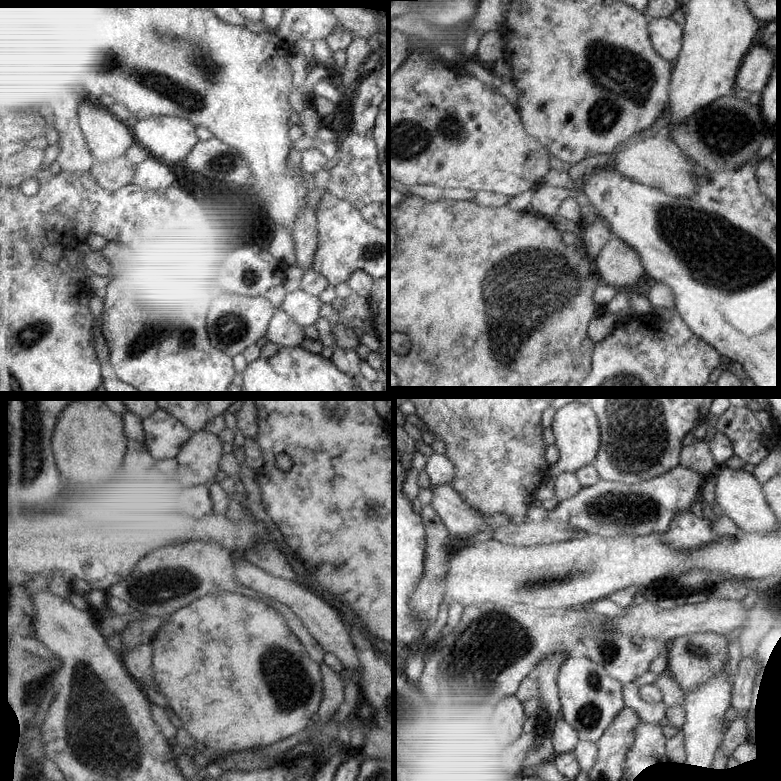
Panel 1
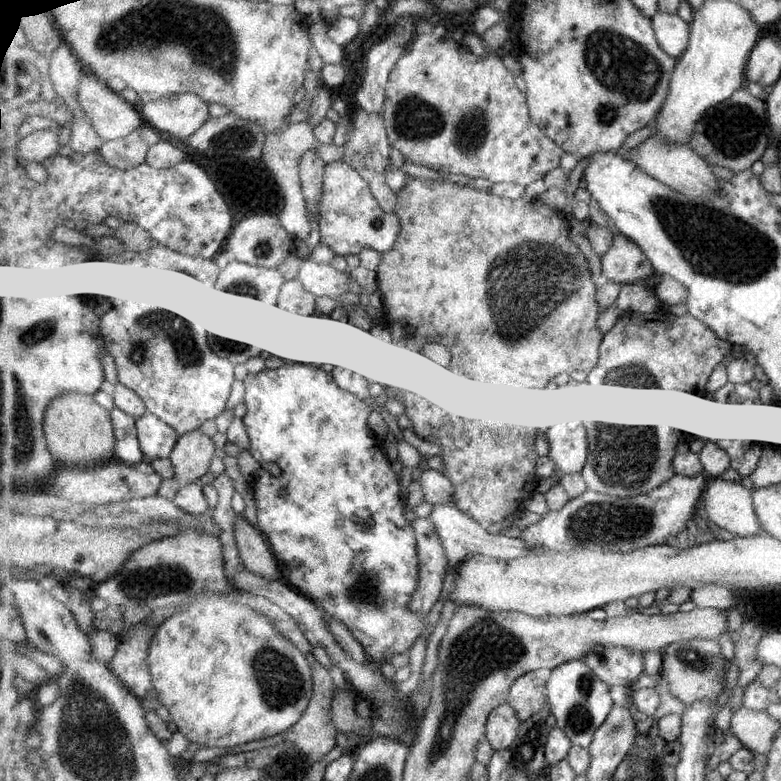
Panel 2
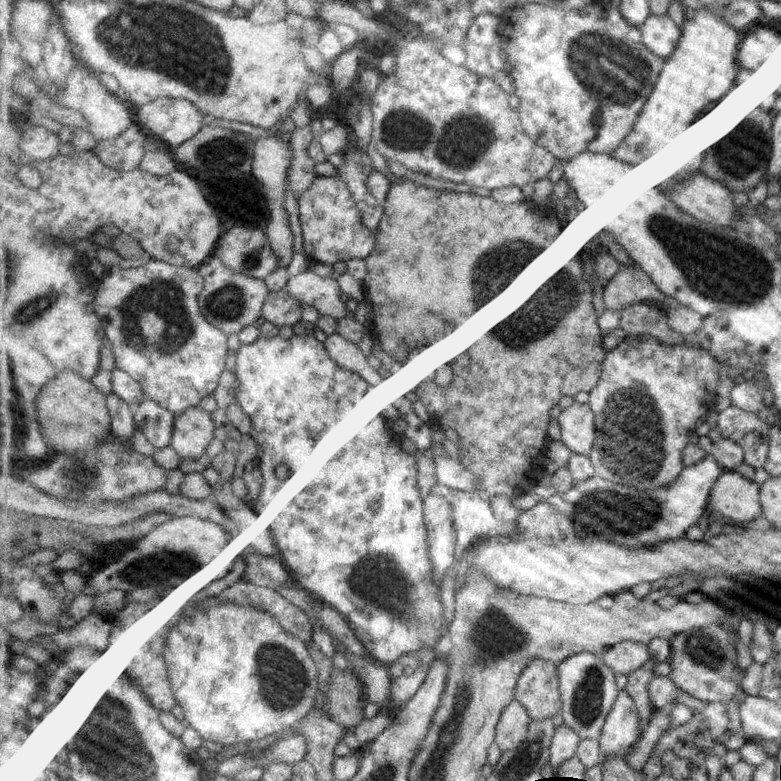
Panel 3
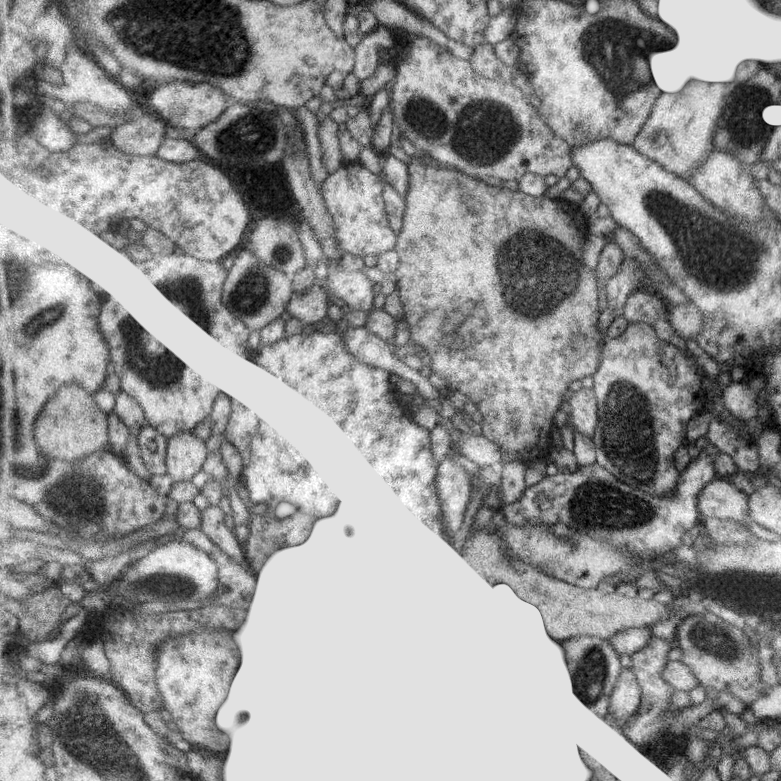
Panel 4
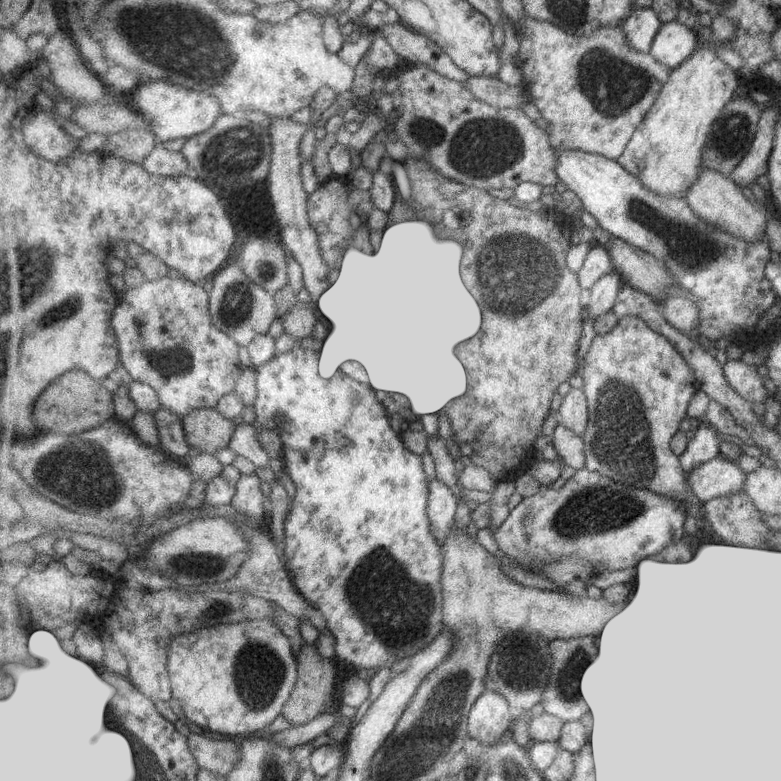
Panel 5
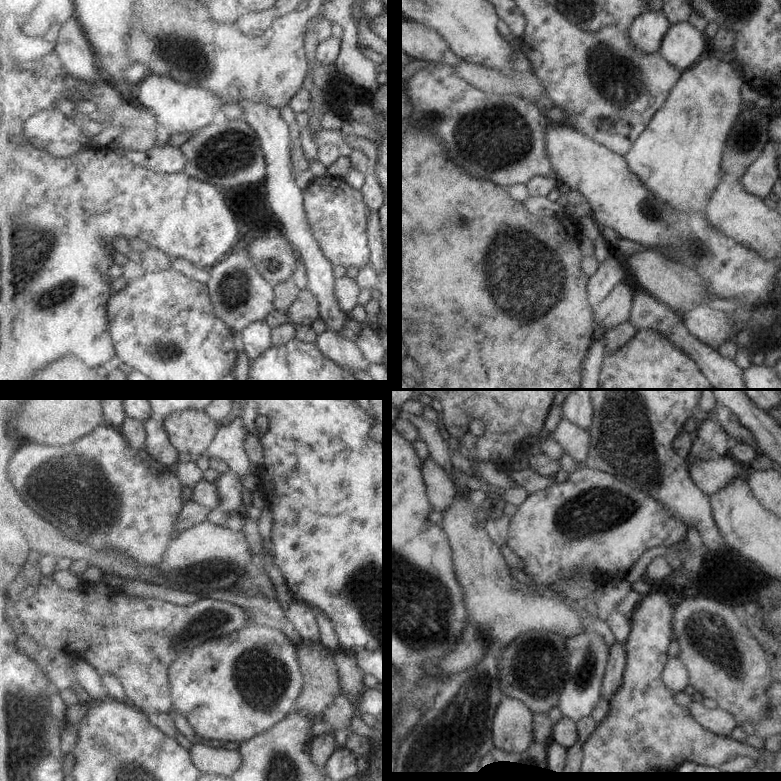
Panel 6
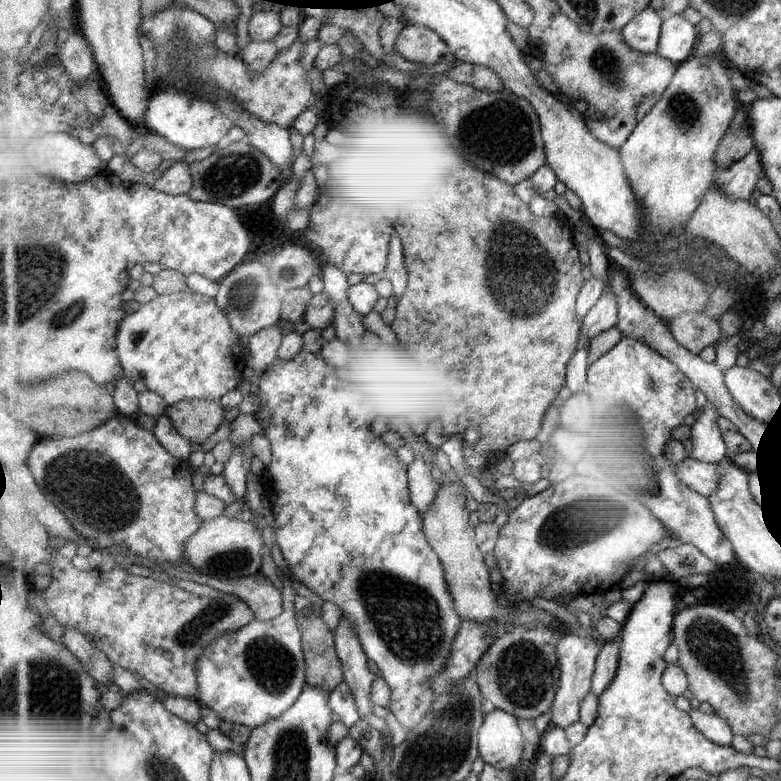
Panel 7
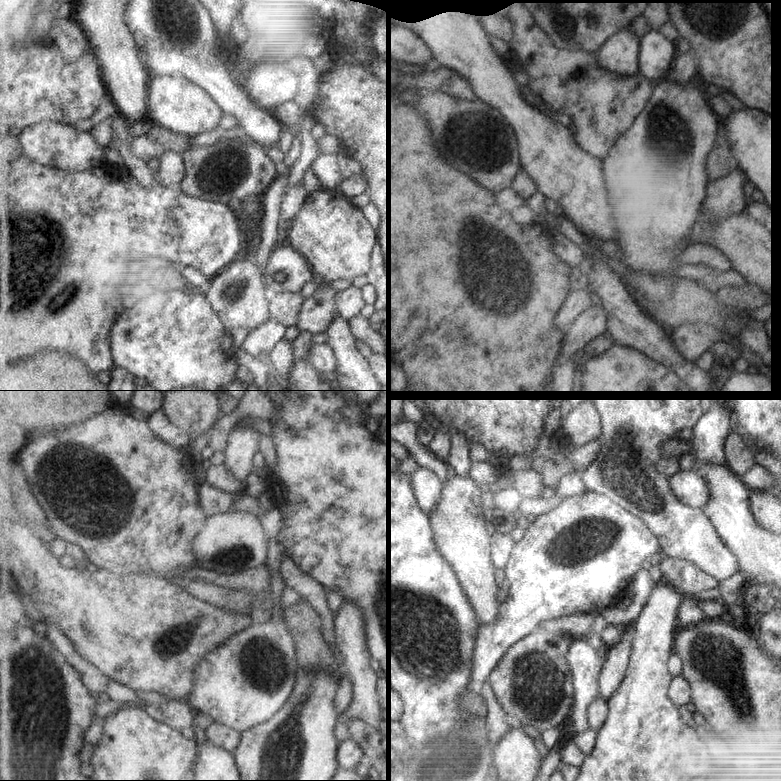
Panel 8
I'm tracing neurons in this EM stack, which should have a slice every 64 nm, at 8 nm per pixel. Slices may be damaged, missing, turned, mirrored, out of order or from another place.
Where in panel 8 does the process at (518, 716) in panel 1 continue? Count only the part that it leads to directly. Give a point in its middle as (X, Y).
(517, 760)

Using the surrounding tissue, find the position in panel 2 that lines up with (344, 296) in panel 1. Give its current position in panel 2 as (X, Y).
(353, 270)

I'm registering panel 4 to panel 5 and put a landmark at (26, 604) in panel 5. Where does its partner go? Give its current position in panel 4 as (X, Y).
(17, 621)

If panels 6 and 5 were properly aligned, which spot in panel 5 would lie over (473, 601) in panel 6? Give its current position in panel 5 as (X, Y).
(460, 605)

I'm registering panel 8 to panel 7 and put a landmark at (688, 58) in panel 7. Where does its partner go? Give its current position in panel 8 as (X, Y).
(669, 73)

